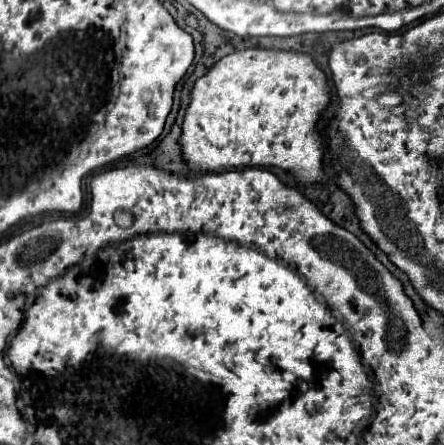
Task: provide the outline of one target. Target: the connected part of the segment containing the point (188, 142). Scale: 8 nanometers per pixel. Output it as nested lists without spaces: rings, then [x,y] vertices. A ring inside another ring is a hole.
[[[243,49],[223,57],[203,77],[199,77],[189,93],[189,107],[181,127],[181,155],[189,169],[199,173],[223,171],[231,167],[279,167],[295,175],[303,185],[325,183],[323,141],[317,123],[329,107],[331,95],[325,73],[307,53],[281,49]]]

